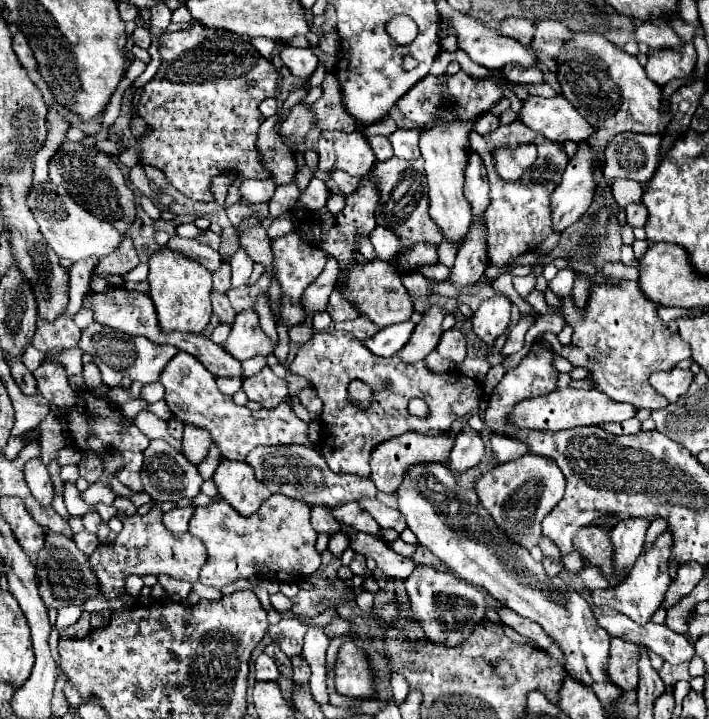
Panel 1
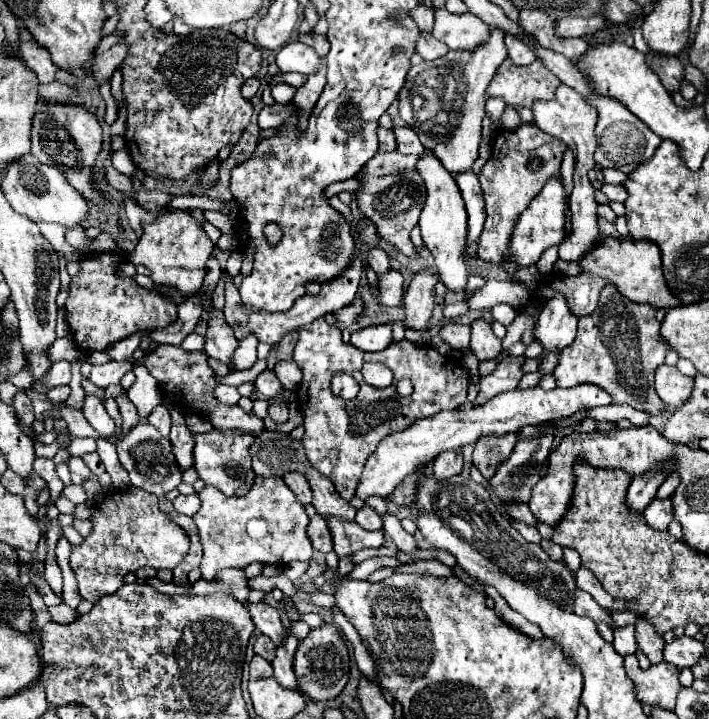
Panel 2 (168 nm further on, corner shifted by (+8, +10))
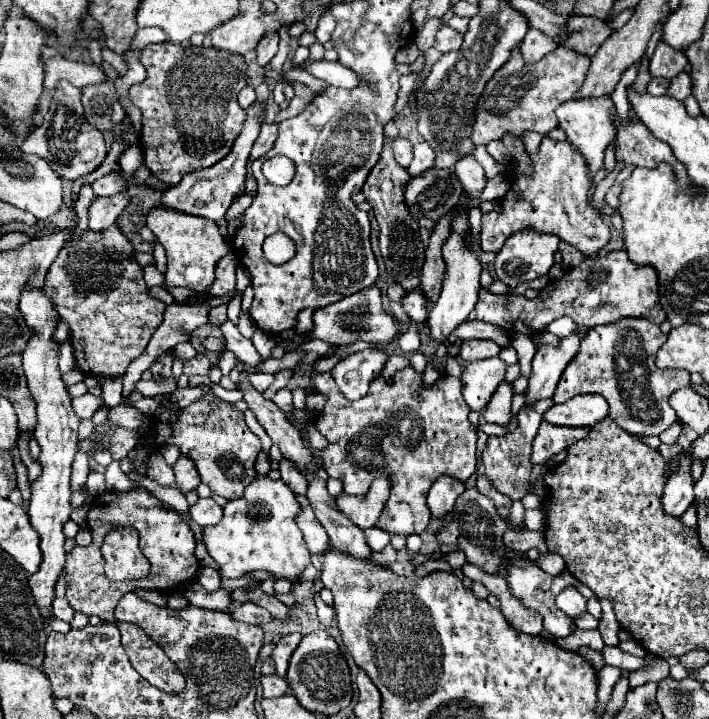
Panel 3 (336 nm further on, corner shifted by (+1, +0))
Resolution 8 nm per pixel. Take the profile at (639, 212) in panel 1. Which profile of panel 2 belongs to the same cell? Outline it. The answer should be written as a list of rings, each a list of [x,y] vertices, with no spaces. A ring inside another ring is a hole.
[[[602,184],[602,192],[606,194],[608,200],[616,200],[616,202],[624,202],[628,196],[622,186],[612,186],[612,184]]]

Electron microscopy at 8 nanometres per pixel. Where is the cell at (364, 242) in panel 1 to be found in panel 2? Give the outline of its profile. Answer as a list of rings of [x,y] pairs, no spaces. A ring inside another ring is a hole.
[[[372,248],[370,250],[370,268],[376,272],[376,274],[382,274],[382,272],[388,272],[390,268],[390,258],[384,250],[380,248]]]

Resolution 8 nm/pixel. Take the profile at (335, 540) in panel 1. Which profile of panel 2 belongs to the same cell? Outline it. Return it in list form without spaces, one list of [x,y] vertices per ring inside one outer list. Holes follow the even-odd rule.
[[[316,514],[316,516],[310,518],[308,538],[310,538],[314,550],[318,550],[322,554],[332,552],[332,536],[330,536],[328,526],[326,526],[326,522],[324,522],[324,518],[320,514]]]

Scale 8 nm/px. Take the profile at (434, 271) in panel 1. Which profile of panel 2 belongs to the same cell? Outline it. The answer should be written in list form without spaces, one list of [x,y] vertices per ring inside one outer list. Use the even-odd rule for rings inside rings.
[[[378,152],[358,174],[358,178],[364,178],[364,184],[356,192],[360,210],[376,224],[380,236],[408,258],[418,256],[410,242],[410,230],[418,224],[424,208],[424,180],[416,174],[416,160],[416,156],[404,156],[400,152]]]

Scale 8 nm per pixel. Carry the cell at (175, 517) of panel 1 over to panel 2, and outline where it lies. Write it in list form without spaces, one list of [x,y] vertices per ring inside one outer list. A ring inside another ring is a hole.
[[[196,492],[188,494],[188,496],[178,496],[174,502],[174,510],[180,512],[180,514],[186,514],[186,516],[194,516],[198,510],[200,510],[200,498]]]

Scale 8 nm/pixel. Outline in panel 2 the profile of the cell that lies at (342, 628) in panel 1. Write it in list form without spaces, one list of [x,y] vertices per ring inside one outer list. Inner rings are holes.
[[[248,602],[246,606],[250,610],[250,616],[252,616],[256,628],[262,634],[270,636],[274,640],[274,644],[280,644],[288,636],[288,630],[284,630],[282,624],[280,624],[280,616],[278,616],[276,608],[272,608],[266,602],[258,602],[258,604],[250,604]]]

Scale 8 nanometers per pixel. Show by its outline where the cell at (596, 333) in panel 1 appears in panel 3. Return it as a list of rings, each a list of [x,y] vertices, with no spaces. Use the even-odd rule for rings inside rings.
[[[619,318],[617,322],[591,328],[581,342],[579,354],[569,362],[569,366],[565,368],[561,376],[561,382],[553,394],[555,404],[563,404],[577,394],[601,394],[609,402],[611,420],[617,422],[617,426],[621,426],[629,434],[643,434],[643,436],[655,434],[657,436],[665,432],[669,426],[677,422],[677,414],[669,406],[667,400],[675,390],[689,384],[689,372],[677,370],[677,368],[661,370],[655,366],[655,354],[659,346],[665,344],[665,340],[667,336],[659,330],[659,326],[649,322],[647,318]]]

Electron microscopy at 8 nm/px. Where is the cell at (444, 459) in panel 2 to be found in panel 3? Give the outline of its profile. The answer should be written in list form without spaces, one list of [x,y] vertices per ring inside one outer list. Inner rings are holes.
[[[443,474],[439,480],[435,480],[435,484],[431,486],[429,496],[427,496],[427,506],[431,510],[431,516],[439,518],[439,516],[449,514],[453,510],[457,496],[463,490],[465,490],[465,484],[447,474]]]

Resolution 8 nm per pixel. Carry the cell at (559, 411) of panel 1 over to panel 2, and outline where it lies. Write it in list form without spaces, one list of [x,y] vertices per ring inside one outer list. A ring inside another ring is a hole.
[[[580,384],[576,388],[554,388],[550,392],[542,388],[528,388],[528,390],[510,390],[504,394],[494,396],[482,406],[474,406],[470,410],[450,410],[450,412],[438,412],[436,416],[422,418],[410,428],[386,436],[376,452],[366,460],[362,478],[356,488],[356,496],[360,500],[366,500],[368,496],[380,496],[388,498],[392,490],[416,470],[420,464],[432,462],[440,452],[446,450],[462,450],[466,444],[476,442],[480,436],[500,436],[506,432],[514,432],[516,428],[522,428],[526,424],[542,424],[552,422],[558,418],[568,418],[576,414],[582,408],[596,408],[596,406],[608,406],[612,404],[612,398],[598,386],[592,384]]]

